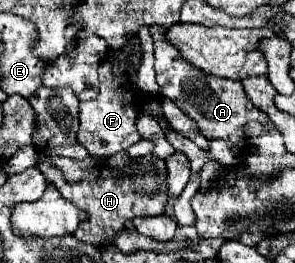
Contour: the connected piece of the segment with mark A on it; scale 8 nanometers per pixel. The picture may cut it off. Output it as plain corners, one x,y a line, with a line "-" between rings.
153,24
151,26
151,38
153,38
153,46
155,46
155,72
157,72
157,84
161,86
163,90
163,96
173,100
187,116
191,116
197,124
199,124
199,130
203,132
203,136
207,140
229,140
229,142
245,142
245,124
251,122
251,120
257,120
257,122
263,122
267,120
267,116
263,112
259,112
251,100
247,100
247,94
243,92
243,84
241,82
235,82
235,80
227,80
227,78
217,78
217,76
209,76
205,74
203,70
195,68
191,62
183,60
183,56
179,54
179,50
165,38
167,34
167,28
159,26
159,24

